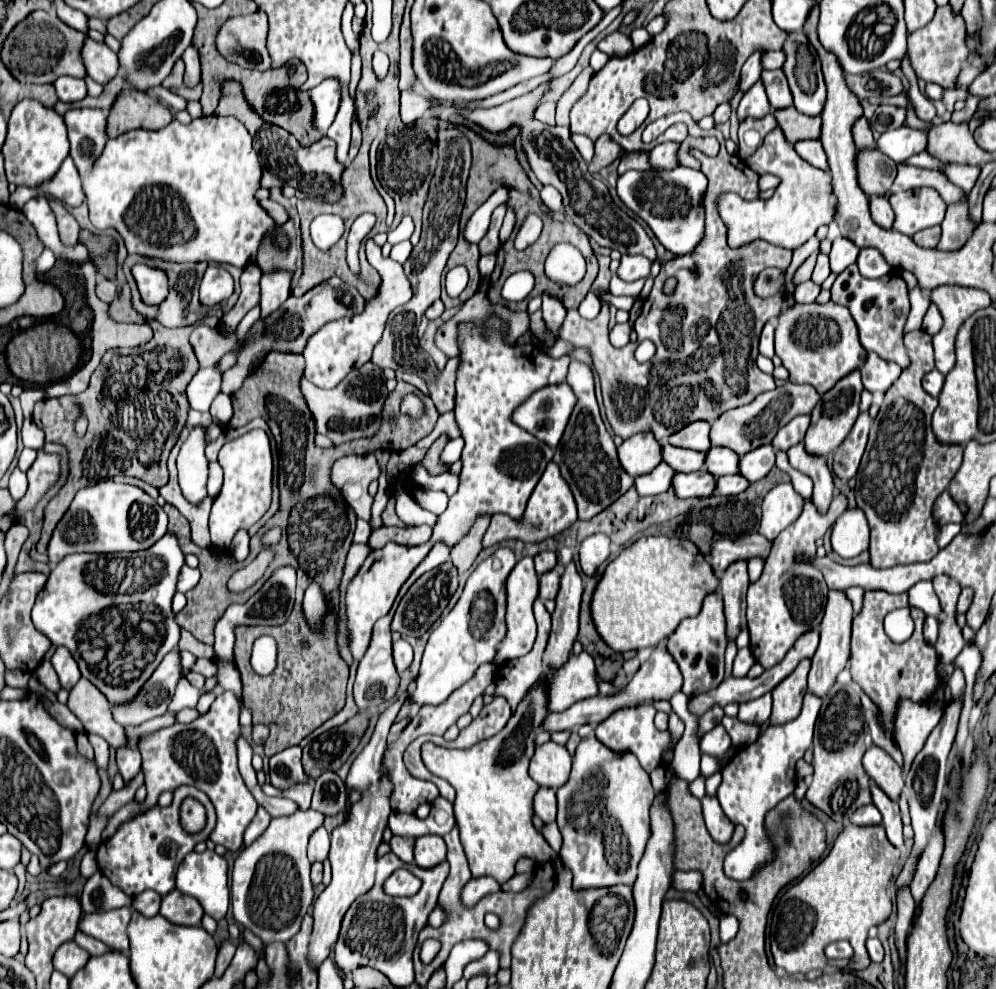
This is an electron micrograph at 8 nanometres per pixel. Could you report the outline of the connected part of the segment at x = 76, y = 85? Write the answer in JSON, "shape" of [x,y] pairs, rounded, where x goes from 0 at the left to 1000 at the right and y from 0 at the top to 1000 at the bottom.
{"shape":[[[60,77],[56,79],[54,89],[56,89],[56,97],[60,103],[76,103],[86,97],[86,85],[80,79]]]}

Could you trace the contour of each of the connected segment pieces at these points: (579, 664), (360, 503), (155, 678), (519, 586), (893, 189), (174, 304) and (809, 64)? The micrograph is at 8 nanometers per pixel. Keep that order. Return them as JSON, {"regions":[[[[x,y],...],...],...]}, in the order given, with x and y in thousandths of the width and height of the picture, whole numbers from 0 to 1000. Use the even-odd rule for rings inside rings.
{"regions":[[[[588,659],[574,661],[572,667],[558,679],[550,677],[546,671],[546,684],[550,692],[552,720],[564,720],[576,710],[600,702],[596,667]]],[[[376,459],[343,462],[333,469],[333,475],[331,475],[331,487],[345,499],[345,506],[353,512],[357,522],[365,524],[365,526],[371,526],[371,512],[373,512],[373,502],[369,499],[369,489],[380,481],[382,481],[382,473],[380,473]]],[[[179,657],[171,659],[133,710],[112,712],[112,724],[120,734],[139,734],[155,724],[163,724],[173,708],[177,690],[183,686]]],[[[528,562],[518,568],[518,572],[514,574],[508,586],[508,611],[510,611],[508,613],[508,643],[500,651],[500,657],[496,663],[498,671],[506,671],[514,665],[522,665],[534,657],[534,651],[538,647],[538,629],[534,625],[534,609],[540,605],[538,597],[540,597],[540,580],[536,576],[534,564]]],[[[902,166],[902,178],[898,180],[898,184],[894,188],[894,196],[918,192],[918,190],[926,190],[926,188],[934,188],[934,190],[942,192],[950,206],[962,204],[962,200],[968,198],[968,192],[958,188],[946,174],[912,168],[912,166]]],[[[161,263],[163,267],[159,271],[165,271],[165,275],[171,281],[171,297],[169,301],[163,305],[163,309],[159,309],[157,313],[157,324],[167,330],[167,332],[179,332],[179,330],[191,330],[195,328],[195,324],[201,322],[201,303],[199,303],[199,289],[203,285],[205,273],[207,273],[207,265],[185,265],[185,267],[177,267],[177,265],[167,265]]],[[[791,32],[785,47],[789,63],[785,67],[799,111],[805,115],[821,117],[827,109],[827,79],[823,71],[823,61],[807,32]]]]}

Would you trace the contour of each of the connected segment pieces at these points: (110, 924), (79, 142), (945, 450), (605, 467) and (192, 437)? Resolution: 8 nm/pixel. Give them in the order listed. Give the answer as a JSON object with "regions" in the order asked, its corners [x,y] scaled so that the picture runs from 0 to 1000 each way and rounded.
{"regions":[[[[122,916],[108,922],[92,922],[84,924],[78,932],[78,940],[84,944],[104,952],[112,961],[129,963],[129,932],[133,920]]],[[[78,109],[64,115],[70,142],[70,158],[80,178],[88,174],[88,168],[92,168],[92,164],[96,164],[100,158],[100,152],[104,152],[104,144],[108,142],[104,135],[106,117],[108,115],[96,109]]],[[[926,334],[908,340],[908,350],[916,366],[888,398],[871,455],[859,479],[859,510],[869,518],[873,530],[871,558],[873,572],[878,574],[932,568],[942,560],[936,510],[964,473],[968,453],[962,449],[946,449],[936,437],[936,417],[942,404],[926,392],[926,380],[938,372],[934,342],[936,340]]],[[[574,364],[572,376],[568,380],[568,388],[578,398],[578,411],[572,419],[572,425],[568,429],[566,441],[556,457],[556,467],[562,471],[564,481],[568,483],[580,512],[580,524],[592,526],[602,516],[612,512],[620,502],[624,502],[631,493],[635,493],[635,481],[627,479],[622,475],[622,467],[618,463],[618,451],[614,441],[610,439],[602,417],[600,406],[596,400],[596,376],[590,368]]],[[[193,431],[187,447],[179,459],[179,485],[183,499],[189,508],[199,510],[207,504],[207,483],[209,483],[209,465],[205,461],[205,431]]]]}

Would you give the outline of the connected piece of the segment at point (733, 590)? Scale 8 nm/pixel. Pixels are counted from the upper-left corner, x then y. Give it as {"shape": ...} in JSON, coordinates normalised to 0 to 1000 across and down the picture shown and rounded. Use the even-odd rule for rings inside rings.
{"shape":[[[741,566],[723,584],[723,601],[727,607],[729,637],[731,645],[739,645],[741,639],[749,633],[747,615],[749,615],[749,597],[751,597],[751,568]]]}

